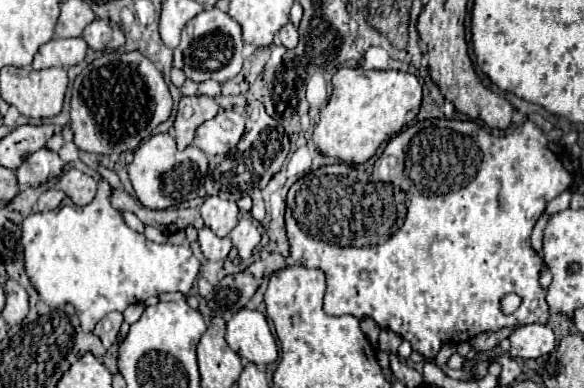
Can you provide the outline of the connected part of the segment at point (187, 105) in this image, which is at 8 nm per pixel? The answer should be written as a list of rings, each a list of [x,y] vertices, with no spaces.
[[[182,97],[178,103],[178,113],[174,121],[174,131],[176,131],[176,143],[180,149],[188,147],[194,139],[196,127],[204,119],[212,119],[220,107],[212,97]]]

